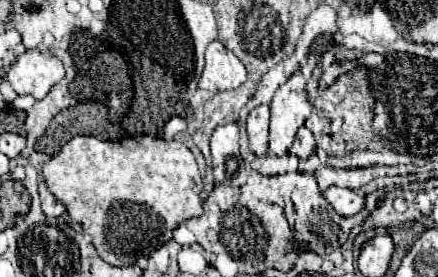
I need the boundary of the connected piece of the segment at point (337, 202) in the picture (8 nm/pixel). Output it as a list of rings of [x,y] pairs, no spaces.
[[[328,187],[324,191],[324,197],[342,217],[352,217],[364,209],[364,195],[358,195],[356,191],[346,187]]]

